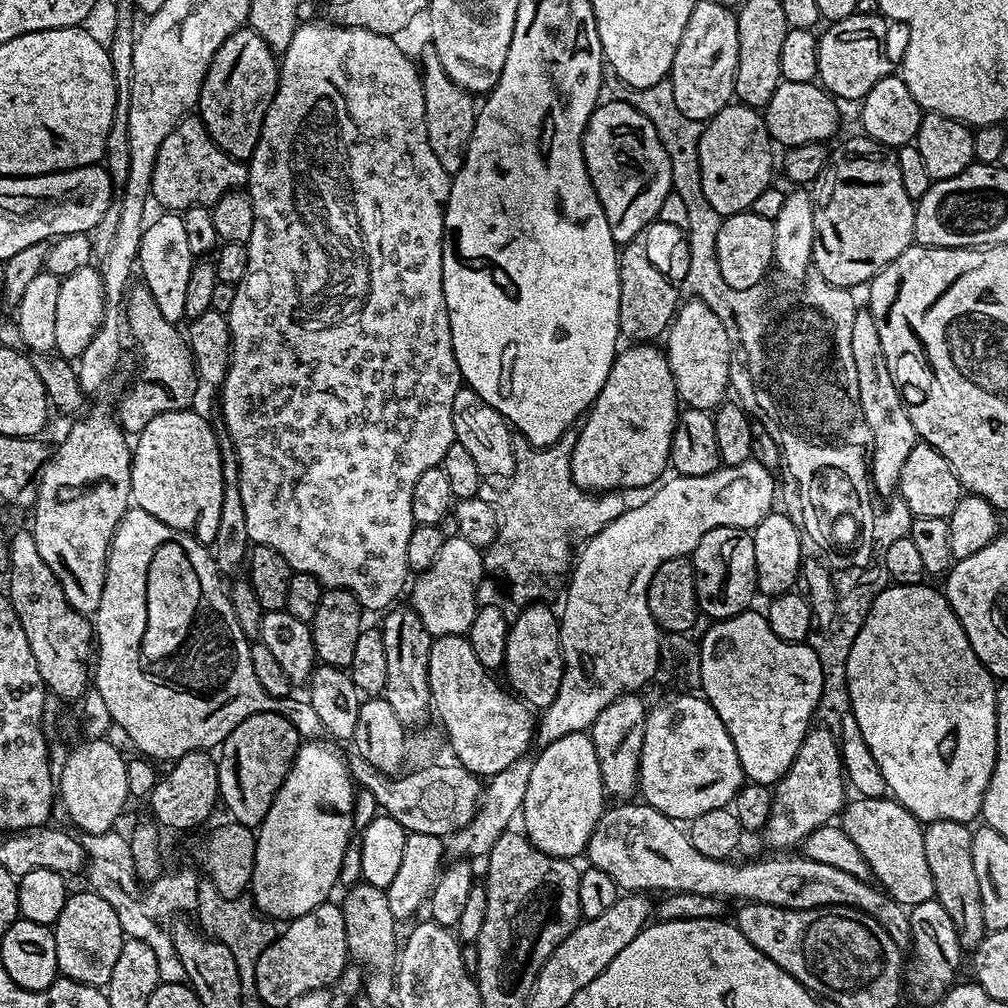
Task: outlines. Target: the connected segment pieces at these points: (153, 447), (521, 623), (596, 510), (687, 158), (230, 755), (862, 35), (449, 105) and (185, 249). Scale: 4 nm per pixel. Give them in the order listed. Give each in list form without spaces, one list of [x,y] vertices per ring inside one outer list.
[[[183,408],[173,412],[163,412],[150,418],[150,422],[146,422],[146,430],[137,432],[134,436],[130,482],[131,503],[135,507],[146,510],[146,514],[154,514],[158,522],[166,522],[166,526],[188,533],[205,546],[214,544],[218,531],[218,518],[221,517],[224,484],[220,436],[212,429],[212,424],[206,417],[199,416],[192,408]]]
[[[532,602],[511,621],[506,638],[506,658],[502,669],[507,687],[525,704],[543,710],[558,698],[558,686],[562,686],[564,659],[560,649],[560,622],[557,613],[551,612],[541,602]]]
[[[575,427],[567,428],[562,434],[562,438],[548,448],[534,448],[526,437],[519,434],[512,437],[516,471],[507,481],[508,488],[499,494],[497,500],[494,500],[502,523],[494,542],[486,547],[482,555],[485,573],[516,584],[519,587],[519,594],[526,597],[526,600],[534,600],[539,597],[537,596],[540,592],[539,580],[554,578],[562,573],[565,575],[569,571],[574,556],[574,548],[573,552],[571,548],[574,540],[578,539],[578,542],[582,542],[593,537],[607,524],[614,522],[614,518],[618,518],[618,514],[626,514],[626,510],[644,505],[646,498],[650,498],[653,493],[651,487],[617,490],[600,495],[579,488],[572,481],[572,471],[570,470],[570,458],[577,442],[578,431]]]
[[[613,79],[611,95],[618,100],[625,100],[634,110],[638,110],[658,130],[658,138],[662,138],[662,146],[666,146],[666,154],[670,158],[670,174],[672,187],[686,202],[686,214],[690,218],[690,226],[686,229],[688,245],[690,246],[690,270],[686,270],[686,278],[682,285],[683,291],[689,297],[701,300],[710,310],[717,313],[748,314],[748,295],[726,286],[722,278],[722,270],[718,270],[718,230],[722,212],[713,204],[706,191],[706,181],[702,171],[702,162],[698,158],[700,135],[704,133],[704,124],[698,120],[686,118],[682,110],[678,110],[678,102],[674,102],[674,90],[671,79],[658,82],[654,86],[632,88],[626,82]]]
[[[256,712],[250,718],[243,720],[223,744],[219,745],[218,767],[220,770],[220,800],[228,807],[228,812],[233,821],[245,824],[248,828],[255,829],[264,821],[286,774],[292,769],[292,763],[302,743],[298,729],[290,724],[286,718],[272,712]]]
[[[856,12],[841,20],[833,20],[828,29],[818,36],[818,70],[819,83],[832,93],[837,101],[863,100],[874,82],[893,75],[894,68],[888,61],[888,27],[889,21],[880,14],[862,14]]]
[[[431,42],[425,43],[425,47],[418,55],[418,62],[421,67],[426,68],[426,126],[427,136],[431,149],[438,155],[443,169],[450,176],[456,175],[465,161],[465,152],[468,149],[470,138],[473,136],[474,122],[476,121],[475,97],[465,91],[464,88],[450,79],[445,73],[441,62],[437,57],[437,50]]]
[[[160,214],[153,224],[145,227],[141,236],[138,257],[138,272],[144,275],[143,287],[154,294],[154,302],[158,302],[158,310],[162,318],[173,322],[185,319],[186,286],[190,283],[190,270],[194,257],[190,254],[190,246],[186,239],[186,229],[182,226],[182,215]]]

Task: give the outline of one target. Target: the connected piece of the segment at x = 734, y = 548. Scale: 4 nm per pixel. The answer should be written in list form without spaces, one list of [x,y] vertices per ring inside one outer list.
[[[719,528],[710,530],[702,542],[690,557],[692,569],[696,575],[696,602],[701,613],[709,616],[709,621],[725,620],[731,616],[736,616],[739,612],[749,611],[752,595],[757,595],[756,587],[756,563],[754,562],[754,542],[752,534],[746,528]]]

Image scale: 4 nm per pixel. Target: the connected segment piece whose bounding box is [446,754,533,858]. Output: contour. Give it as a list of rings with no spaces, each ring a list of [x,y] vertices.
[[[526,754],[506,770],[502,770],[497,776],[487,781],[480,797],[480,807],[476,809],[476,817],[469,822],[462,830],[452,833],[446,840],[446,852],[452,858],[473,858],[472,856],[487,857],[488,851],[498,842],[503,832],[509,831],[508,824],[517,819],[521,806],[526,798],[526,782],[530,782],[530,770],[532,769],[533,757]]]

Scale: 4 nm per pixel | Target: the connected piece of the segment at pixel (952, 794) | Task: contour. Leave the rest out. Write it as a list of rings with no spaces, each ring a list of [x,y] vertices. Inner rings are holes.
[[[892,584],[878,593],[876,600],[868,607],[868,613],[854,638],[854,646],[850,646],[850,658],[846,662],[846,678],[850,690],[852,710],[850,715],[856,719],[862,730],[862,738],[866,738],[866,746],[870,746],[870,754],[874,754],[874,762],[878,762],[878,770],[882,770],[882,778],[886,778],[889,793],[903,808],[910,810],[921,822],[949,820],[968,824],[981,815],[984,807],[984,795],[990,786],[990,778],[994,774],[996,761],[996,689],[997,681],[988,673],[986,666],[974,654],[970,642],[966,638],[966,630],[962,630],[962,622],[954,614],[948,604],[948,597],[939,587],[928,588],[922,584]]]

